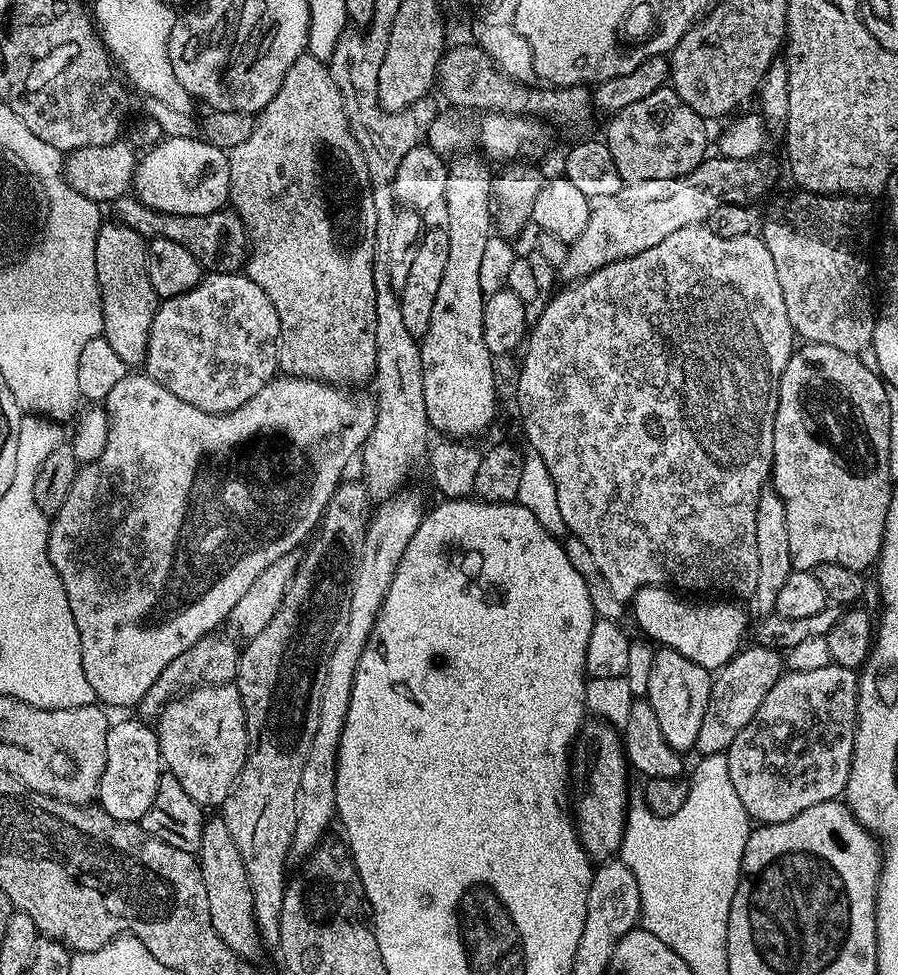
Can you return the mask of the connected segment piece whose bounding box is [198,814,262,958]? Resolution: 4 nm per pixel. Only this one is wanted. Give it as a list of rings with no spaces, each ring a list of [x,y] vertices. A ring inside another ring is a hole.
[[[223,815],[205,819],[202,826],[202,842],[198,853],[202,882],[206,882],[206,902],[210,902],[210,922],[218,930],[218,938],[226,942],[237,957],[252,956],[262,948],[260,931],[254,918],[254,894],[250,894],[250,878],[246,874],[246,862],[238,854],[238,846],[226,826]]]

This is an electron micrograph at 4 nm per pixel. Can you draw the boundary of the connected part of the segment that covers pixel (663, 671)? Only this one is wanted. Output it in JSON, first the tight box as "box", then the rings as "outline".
{"box":[646,646,714,754],"outline":[[[663,646],[655,650],[652,665],[648,668],[646,699],[658,718],[658,726],[668,745],[676,752],[688,754],[698,742],[698,729],[702,727],[702,718],[712,697],[714,676],[709,669],[698,666],[698,662],[690,662],[690,658],[678,654],[678,650]]]}

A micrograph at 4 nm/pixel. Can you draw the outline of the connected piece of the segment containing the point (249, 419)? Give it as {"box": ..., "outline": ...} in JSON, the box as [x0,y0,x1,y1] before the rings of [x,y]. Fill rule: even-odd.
{"box":[48,374,376,709],"outline":[[[129,374],[114,385],[114,390],[110,390],[110,394],[102,401],[102,407],[108,413],[108,445],[98,461],[99,467],[104,467],[104,472],[77,471],[74,486],[70,488],[66,502],[62,502],[62,510],[51,517],[48,557],[54,570],[58,570],[58,578],[62,578],[62,586],[70,602],[70,614],[74,614],[74,626],[78,626],[82,674],[86,674],[90,690],[94,690],[97,701],[109,709],[135,709],[146,690],[154,686],[158,674],[162,674],[162,670],[166,670],[166,666],[170,666],[178,654],[190,650],[190,646],[194,646],[202,637],[215,633],[219,629],[216,627],[229,619],[242,594],[248,591],[262,570],[283,555],[295,553],[309,539],[310,533],[320,523],[324,508],[342,483],[340,475],[348,460],[355,461],[363,449],[376,421],[376,401],[369,393],[367,396],[364,390],[345,390],[320,380],[280,374],[262,386],[262,390],[258,390],[250,402],[238,406],[238,410],[230,410],[226,414],[206,414],[198,410],[198,406],[182,402],[182,398],[170,394],[166,386],[151,380],[146,374]]]}

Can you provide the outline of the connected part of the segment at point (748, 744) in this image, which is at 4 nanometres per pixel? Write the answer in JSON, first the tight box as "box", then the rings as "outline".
{"box":[726,663,857,824],"outline":[[[831,663],[822,666],[822,670],[785,671],[784,675],[778,678],[778,682],[774,682],[774,686],[770,686],[770,694],[766,694],[765,700],[762,701],[762,706],[758,706],[758,714],[754,714],[754,718],[750,718],[750,722],[746,722],[746,726],[742,726],[742,734],[738,734],[738,738],[734,738],[734,742],[728,747],[726,753],[728,765],[730,766],[730,782],[734,782],[734,791],[738,793],[738,798],[742,798],[742,806],[746,806],[749,817],[753,821],[760,824],[786,822],[790,818],[802,814],[802,810],[810,810],[810,806],[818,806],[818,802],[826,802],[827,800],[843,797],[844,788],[848,785],[848,779],[850,778],[850,766],[852,765],[852,755],[854,754],[857,721],[857,679],[857,673],[853,669],[843,668]]]}

